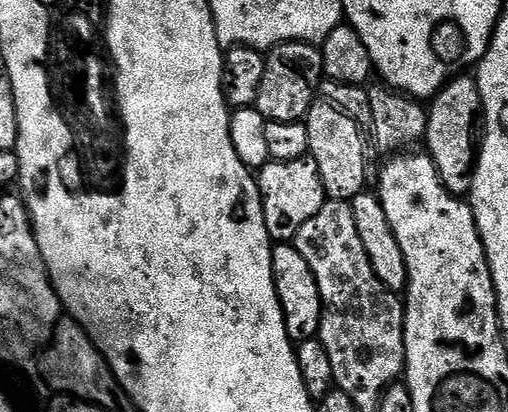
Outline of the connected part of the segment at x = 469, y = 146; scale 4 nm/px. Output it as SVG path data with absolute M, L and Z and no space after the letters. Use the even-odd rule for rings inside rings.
M473 75L455 76L446 83L438 95L429 101L428 130L424 141L425 151L434 159L446 189L453 196L469 197L474 189L474 175L478 169L480 129L484 124L482 95Z

